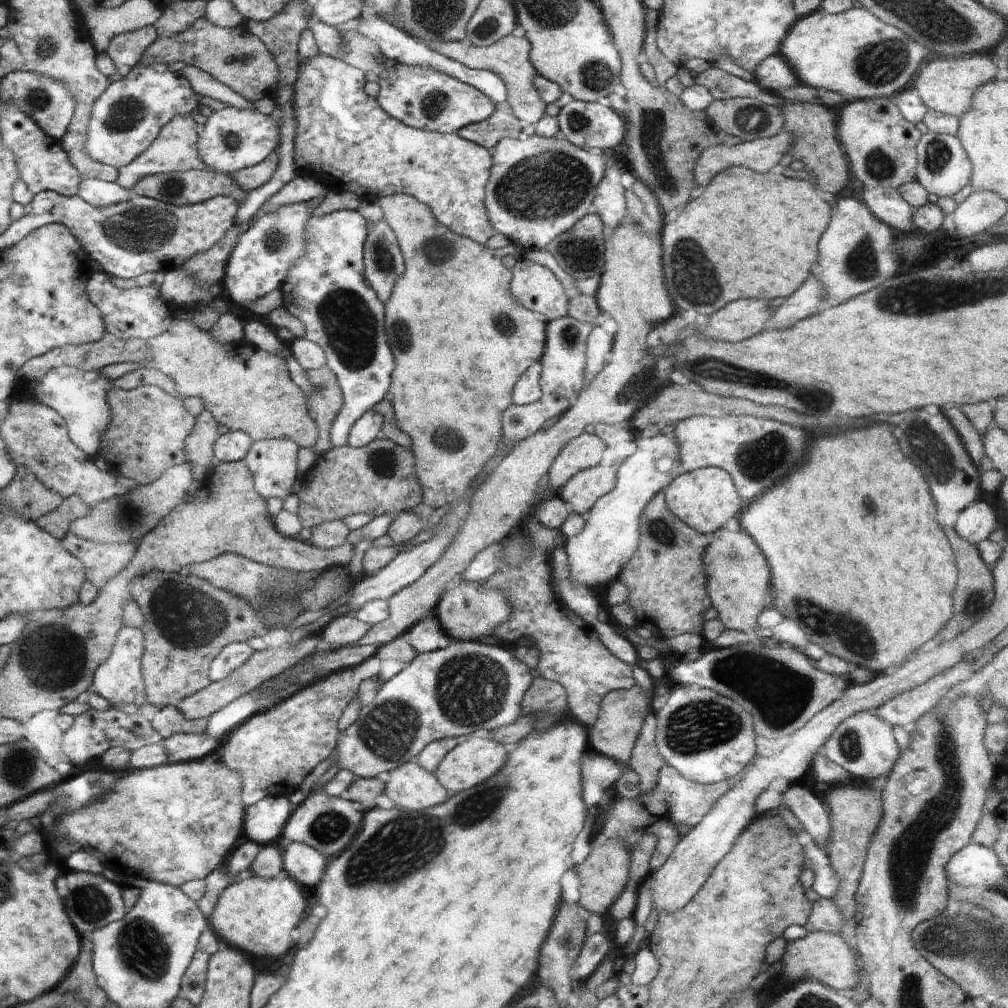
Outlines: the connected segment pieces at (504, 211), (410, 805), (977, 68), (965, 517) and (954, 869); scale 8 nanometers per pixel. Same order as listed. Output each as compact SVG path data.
M531 135L513 139L503 138L496 143L492 152L493 165L485 188L485 207L494 233L502 233L526 250L544 249L559 234L584 218L592 204L598 182L604 176L606 160L600 154L590 154L568 139L559 140L556 137L542 138Z
M408 761L390 771L389 776L390 779L385 783L384 793L395 802L396 808L408 808L408 810L416 812L416 810L436 806L450 796L448 791L438 782L435 773L423 769L418 763Z
M974 53L958 56L958 58L936 58L920 70L915 89L928 109L959 118L970 106L972 90L992 80L994 76L996 76L996 64L988 58L988 54Z
M976 500L959 512L954 530L976 547L988 539L997 526L996 514L990 505Z
M970 842L952 855L945 873L950 884L963 887L985 884L989 889L1002 891L1007 872L992 848Z

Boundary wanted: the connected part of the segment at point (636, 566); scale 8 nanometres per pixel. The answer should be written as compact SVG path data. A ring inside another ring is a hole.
M664 492L656 494L641 512L639 533L637 549L618 576L618 581L622 581L629 588L627 603L635 610L636 625L644 626L660 638L682 633L702 634L705 622L702 616L705 610L712 607L706 590L707 574L703 567L702 555L712 536L694 530L675 517L664 502Z

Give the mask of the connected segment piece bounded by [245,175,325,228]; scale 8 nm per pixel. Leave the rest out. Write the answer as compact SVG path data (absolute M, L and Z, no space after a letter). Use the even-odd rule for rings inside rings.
M298 175L294 177L280 192L277 192L265 202L261 210L255 215L255 218L245 225L245 228L248 228L258 217L263 217L264 213L274 210L280 205L304 202L316 198L324 187L324 184L310 176Z

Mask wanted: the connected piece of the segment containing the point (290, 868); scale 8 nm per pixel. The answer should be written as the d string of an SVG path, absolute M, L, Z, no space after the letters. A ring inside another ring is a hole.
M296 841L281 843L281 846L285 875L300 884L304 890L314 890L312 886L322 880L327 868L327 856L307 844Z

